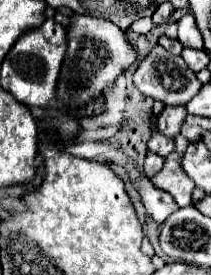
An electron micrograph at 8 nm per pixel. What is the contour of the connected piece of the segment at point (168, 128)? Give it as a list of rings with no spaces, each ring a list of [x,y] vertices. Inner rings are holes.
[[[179,105],[179,107],[165,107],[159,115],[159,129],[169,135],[169,137],[175,137],[179,131],[181,131],[181,125],[187,117],[187,109],[185,105]]]

